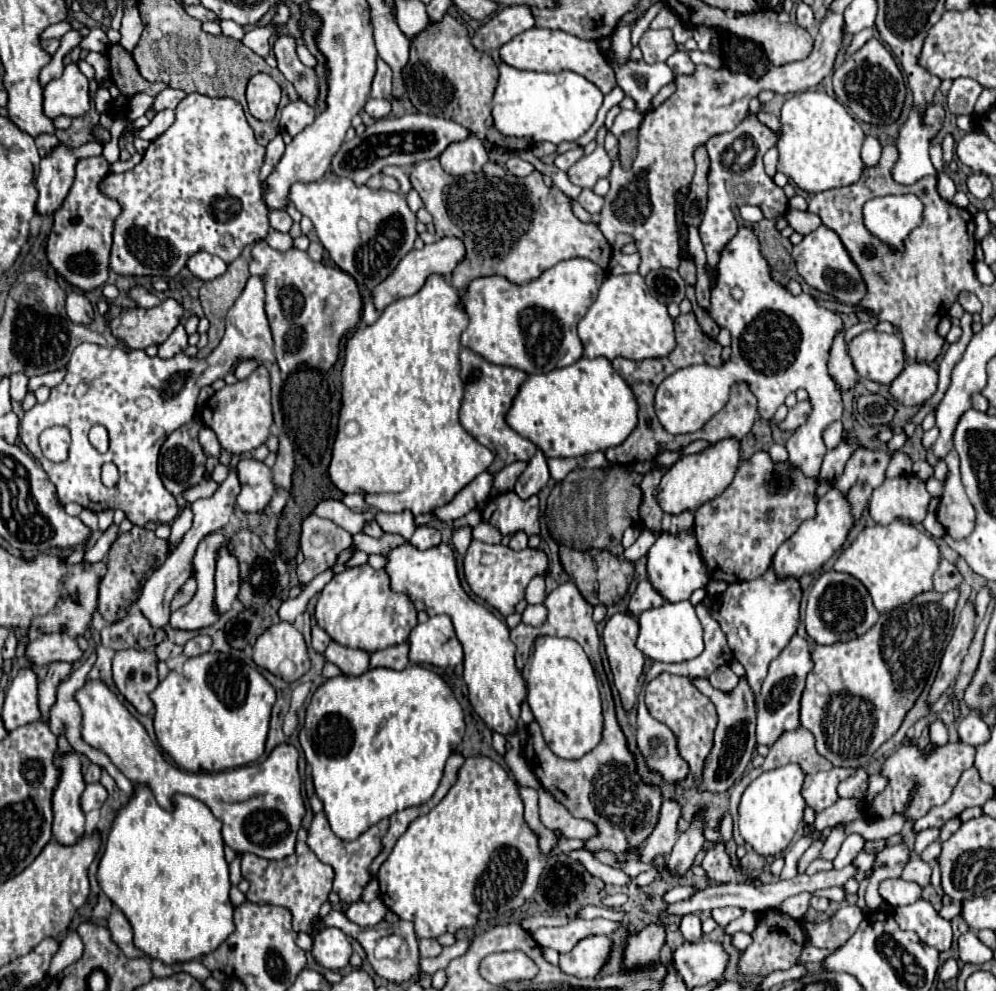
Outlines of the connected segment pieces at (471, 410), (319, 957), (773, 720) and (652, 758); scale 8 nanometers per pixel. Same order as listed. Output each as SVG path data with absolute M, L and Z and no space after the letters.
M469 348L461 350L461 380L463 380L463 386L465 386L465 398L463 398L463 404L461 404L459 420L461 420L461 426L475 440L479 440L491 452L495 452L495 460L487 468L487 472L491 472L491 474L497 474L503 466L507 466L511 462L519 462L519 460L529 462L537 452L533 442L519 436L505 422L505 414L509 412L509 408L513 404L513 398L517 396L519 386L525 382L525 378L527 378L527 374L523 370L491 364L487 360L483 360L479 354L471 352Z
M323 928L313 938L313 958L327 970L341 970L349 964L353 954L349 938L339 928Z
M795 634L783 648L783 652L771 662L769 674L763 680L763 688L757 698L757 732L755 732L757 744L773 746L783 732L799 728L799 698L803 692L805 676L809 672L811 672L809 640Z
M643 692L637 702L637 746L647 768L659 774L665 782L681 784L689 776L689 764L677 750L677 738L669 726L655 720L645 702Z

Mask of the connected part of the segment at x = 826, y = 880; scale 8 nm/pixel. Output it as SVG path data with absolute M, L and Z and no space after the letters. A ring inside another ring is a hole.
M849 864L843 870L831 870L831 872L819 872L813 876L807 874L797 874L791 880L779 880L779 882L769 882L769 884L761 884L761 886L753 886L753 884L743 884L743 882L735 882L735 884L717 884L717 886L709 886L703 888L701 892L697 892L691 900L687 902L677 902L669 906L669 912L673 914L697 914L697 912L707 912L713 908L725 908L725 906L737 906L743 910L753 910L753 912L767 912L767 910L777 910L779 904L789 898L795 896L799 892L815 892L819 888L829 888L829 886L843 886L849 878L853 878L855 868Z

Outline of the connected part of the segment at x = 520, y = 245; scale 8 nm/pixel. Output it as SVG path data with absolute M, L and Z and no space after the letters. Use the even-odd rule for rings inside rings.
M431 160L417 162L409 172L409 180L433 216L437 236L455 236L465 244L465 256L451 272L451 282L461 292L467 290L473 278L485 276L503 276L523 286L557 262L571 258L587 258L607 270L611 246L597 224L577 220L571 212L571 198L557 188L547 188L537 170L525 178L513 174L487 178L483 172L455 178L443 172L439 160Z

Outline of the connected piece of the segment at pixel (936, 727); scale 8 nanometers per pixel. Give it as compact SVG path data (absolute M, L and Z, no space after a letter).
M935 720L931 726L929 726L929 742L927 742L927 748L925 748L925 756L929 754L929 752L933 752L935 748L939 748L939 746L943 746L947 742L947 728L945 728L945 724L941 722L941 720Z

